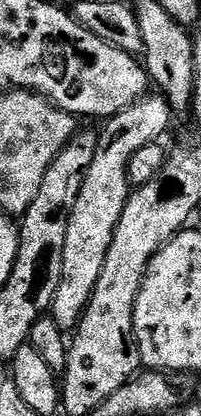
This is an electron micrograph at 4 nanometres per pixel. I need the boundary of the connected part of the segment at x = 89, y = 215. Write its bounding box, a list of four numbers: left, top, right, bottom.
[52,94,173,324]

